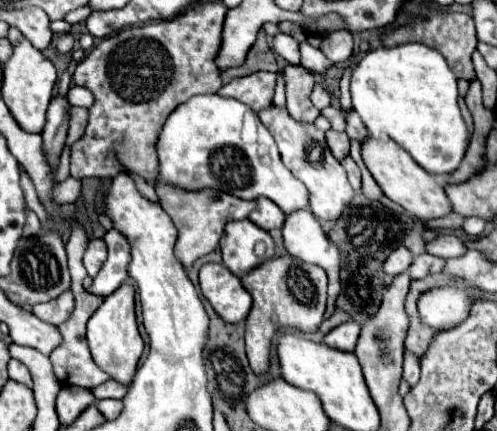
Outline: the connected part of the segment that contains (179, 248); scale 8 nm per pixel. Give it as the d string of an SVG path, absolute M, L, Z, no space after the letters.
M163 184L163 186L157 186L155 190L161 200L161 208L171 216L173 224L179 230L175 254L183 262L185 268L189 268L203 254L209 254L217 248L219 238L223 236L223 230L225 230L225 222L233 218L247 218L251 210L255 210L253 200L241 200L241 198L235 198L219 190L211 190L211 188L197 190L197 192L183 192L175 186Z

